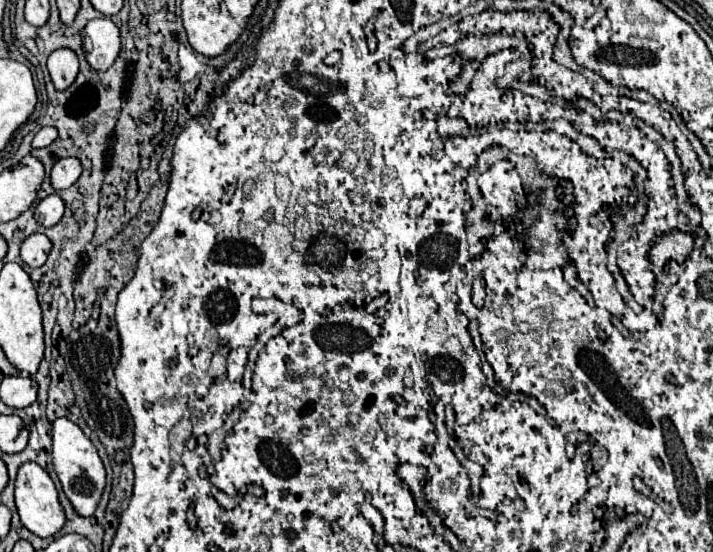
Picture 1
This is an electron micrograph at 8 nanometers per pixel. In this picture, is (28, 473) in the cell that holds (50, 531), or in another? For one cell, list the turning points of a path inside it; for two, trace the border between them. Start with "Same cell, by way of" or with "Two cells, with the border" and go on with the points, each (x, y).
Same cell, by way of (40, 506)

